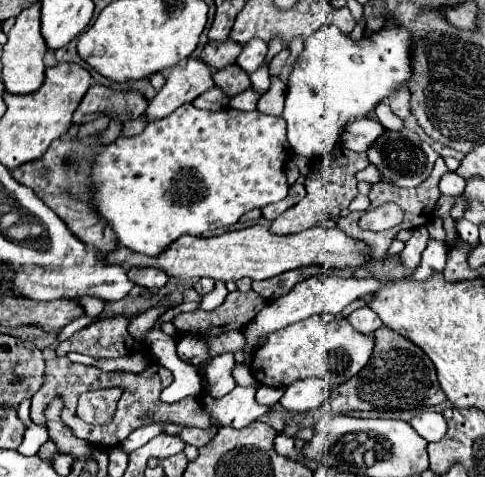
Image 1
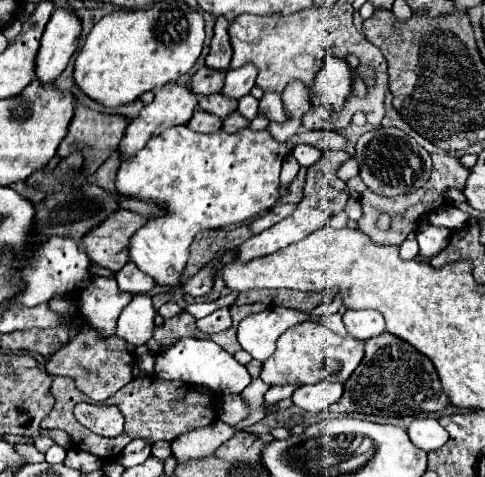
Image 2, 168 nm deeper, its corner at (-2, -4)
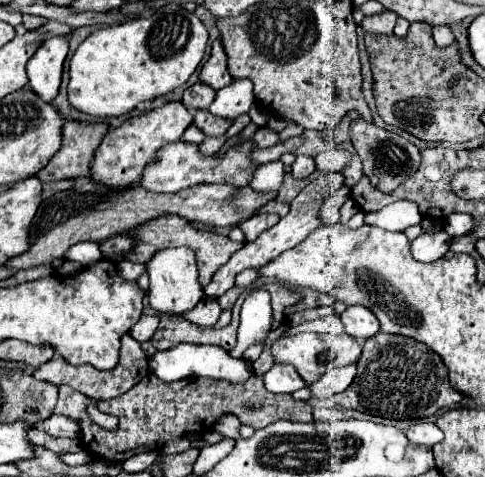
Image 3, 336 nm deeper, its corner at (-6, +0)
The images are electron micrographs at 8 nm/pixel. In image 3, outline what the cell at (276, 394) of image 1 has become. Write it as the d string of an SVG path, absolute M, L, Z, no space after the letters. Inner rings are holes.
M272 365L272 369L264 375L264 385L270 393L294 393L296 389L306 387L298 371L286 365Z

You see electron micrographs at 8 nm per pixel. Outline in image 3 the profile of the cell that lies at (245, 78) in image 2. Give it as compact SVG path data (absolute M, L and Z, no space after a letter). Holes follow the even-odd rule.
M234 79L230 85L222 87L216 93L214 103L210 105L212 115L222 115L226 119L236 119L242 113L250 111L254 103L254 91L250 79Z

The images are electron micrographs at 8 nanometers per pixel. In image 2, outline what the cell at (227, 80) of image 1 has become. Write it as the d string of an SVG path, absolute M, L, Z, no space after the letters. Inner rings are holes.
M214 93L214 95L206 95L206 97L198 97L198 107L220 119L226 119L226 115L230 115L230 111L236 111L238 103L234 99L226 99L220 93Z

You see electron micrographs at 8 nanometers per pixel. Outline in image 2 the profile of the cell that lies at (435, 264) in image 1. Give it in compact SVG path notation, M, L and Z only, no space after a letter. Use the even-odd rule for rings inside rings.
M420 225L416 229L416 241L420 245L420 257L434 257L446 248L450 230L436 225Z

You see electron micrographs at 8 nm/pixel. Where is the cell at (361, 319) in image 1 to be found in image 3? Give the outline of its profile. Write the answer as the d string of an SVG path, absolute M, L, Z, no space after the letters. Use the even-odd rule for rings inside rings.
M362 305L348 307L342 313L342 323L344 323L346 333L356 339L368 339L380 331L380 323L374 317L374 313Z

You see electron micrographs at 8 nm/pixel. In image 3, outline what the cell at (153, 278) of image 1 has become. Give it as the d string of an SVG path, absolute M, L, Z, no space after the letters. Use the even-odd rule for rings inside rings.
M122 261L118 263L120 275L126 281L136 281L142 273L146 273L146 265L144 263L134 263L134 261Z

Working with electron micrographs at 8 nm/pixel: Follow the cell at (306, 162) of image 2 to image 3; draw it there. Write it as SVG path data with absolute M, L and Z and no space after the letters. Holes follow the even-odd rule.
M298 155L296 161L294 161L294 165L292 165L292 175L296 179L302 179L302 177L308 177L314 169L316 169L314 157L310 157L310 155Z

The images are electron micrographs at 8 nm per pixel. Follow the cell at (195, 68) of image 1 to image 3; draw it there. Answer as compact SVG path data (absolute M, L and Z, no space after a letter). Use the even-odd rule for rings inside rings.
M168 101L158 109L146 111L138 117L130 117L126 123L112 129L98 147L92 165L94 181L104 181L110 187L134 185L142 175L142 167L146 167L146 163L154 157L154 151L170 141L178 141L190 123L192 113L186 111L186 105L182 101Z

